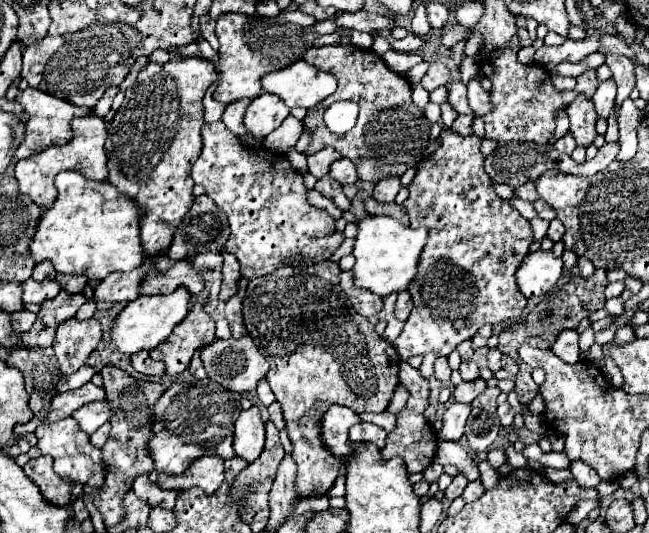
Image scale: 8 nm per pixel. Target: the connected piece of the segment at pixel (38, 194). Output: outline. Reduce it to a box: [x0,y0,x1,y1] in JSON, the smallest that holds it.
[16,115,108,207]

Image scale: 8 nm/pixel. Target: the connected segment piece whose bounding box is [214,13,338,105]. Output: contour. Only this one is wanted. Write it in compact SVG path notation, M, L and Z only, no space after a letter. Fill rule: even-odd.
M224 13L216 21L216 37L220 41L220 81L214 91L214 99L228 105L242 97L258 97L262 93L260 77L288 67L290 63L304 57L306 49L312 47L312 41L326 33L336 33L338 23L336 17L324 19L314 23L312 27L300 27L294 23L288 23L282 15L278 17L260 17L260 15L236 15L236 13Z

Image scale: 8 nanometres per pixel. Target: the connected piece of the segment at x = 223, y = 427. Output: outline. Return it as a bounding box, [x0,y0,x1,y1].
[148,381,240,475]

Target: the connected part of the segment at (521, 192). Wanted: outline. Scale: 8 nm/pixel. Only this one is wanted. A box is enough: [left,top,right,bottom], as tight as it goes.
[514,181,538,203]

